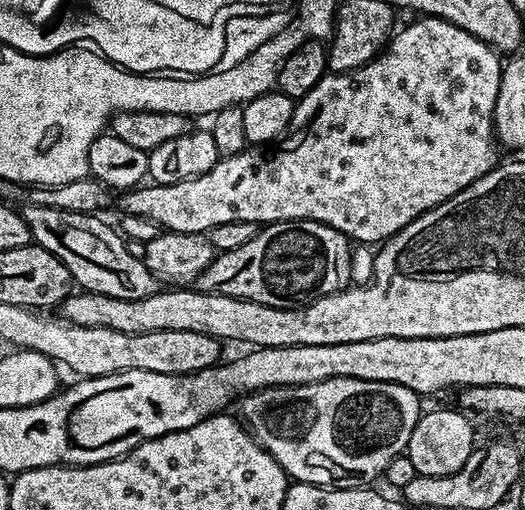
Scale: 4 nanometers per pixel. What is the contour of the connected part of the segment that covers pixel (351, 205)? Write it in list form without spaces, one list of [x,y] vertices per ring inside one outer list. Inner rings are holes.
[[[424,16],[417,20],[420,20],[417,24],[412,24],[401,32],[397,31],[387,43],[387,47],[368,64],[352,72],[325,74],[304,97],[295,101],[288,129],[279,140],[267,146],[252,146],[234,156],[223,157],[206,174],[186,182],[149,183],[147,186],[137,186],[125,191],[121,195],[124,197],[120,200],[121,206],[124,207],[123,211],[129,216],[146,218],[170,232],[206,234],[214,226],[222,226],[222,222],[254,222],[257,226],[263,226],[274,224],[278,220],[317,220],[338,230],[347,236],[349,241],[359,242],[361,245],[376,246],[390,239],[395,232],[400,232],[410,222],[414,222],[414,218],[426,214],[431,208],[437,208],[439,204],[446,202],[478,178],[482,178],[498,163],[496,157],[498,141],[492,127],[492,115],[498,102],[501,53],[486,42],[474,38],[474,34],[466,34],[466,30],[436,16]]]

